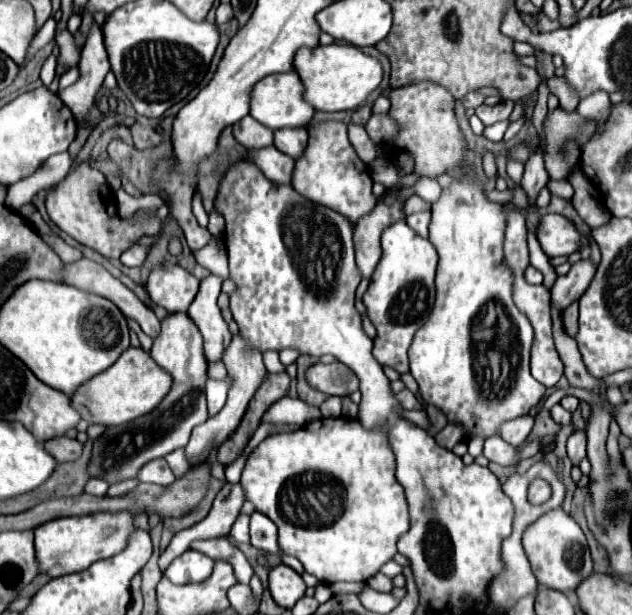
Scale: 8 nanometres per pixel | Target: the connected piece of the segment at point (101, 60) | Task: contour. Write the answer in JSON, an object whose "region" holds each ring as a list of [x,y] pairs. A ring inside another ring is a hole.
{"region":[[[93,24],[91,32],[85,40],[85,46],[81,50],[79,70],[81,70],[79,82],[75,82],[73,86],[59,92],[59,98],[63,100],[63,104],[67,104],[71,108],[77,122],[85,120],[91,104],[97,98],[97,92],[103,84],[105,74],[111,70],[109,58],[105,52],[105,44],[103,44],[103,32],[97,24]]]}

